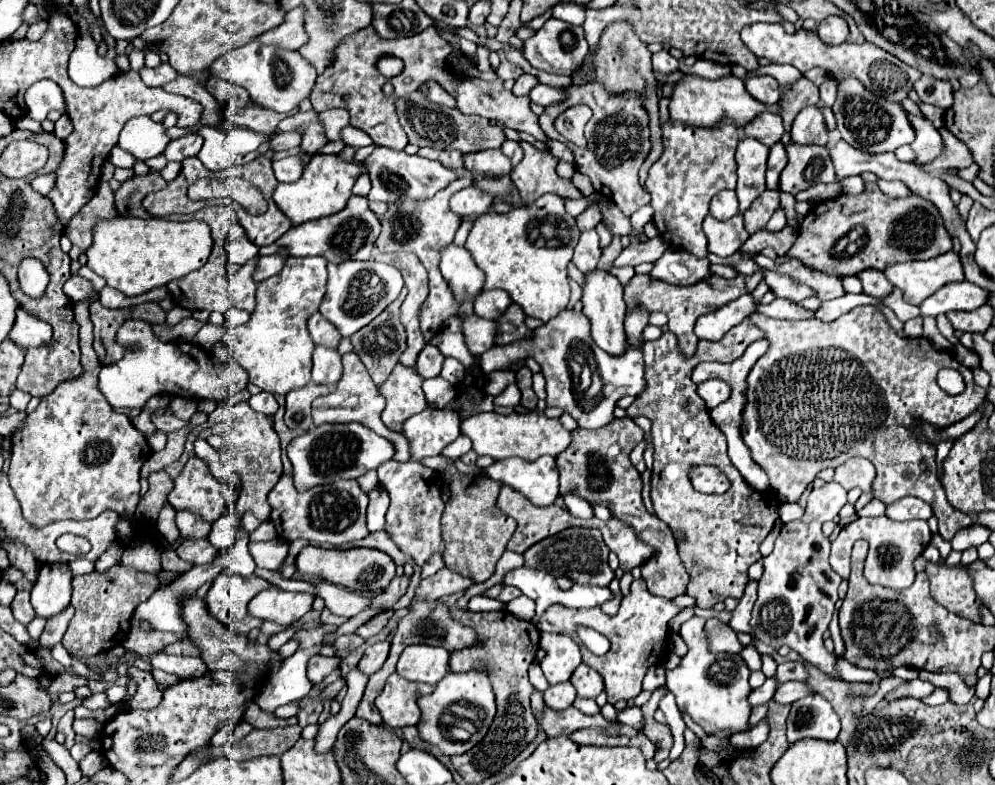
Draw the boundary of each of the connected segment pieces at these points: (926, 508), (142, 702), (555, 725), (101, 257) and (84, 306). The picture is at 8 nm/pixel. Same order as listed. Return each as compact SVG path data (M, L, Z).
M902 497L902 499L886 505L886 515L896 521L908 521L908 519L928 521L932 517L932 509L926 501L922 501L918 497Z
M130 667L128 673L138 681L138 691L128 703L130 709L154 709L154 707L158 707L162 701L162 693L158 691L154 677L150 673L138 671L134 667Z
M544 707L538 725L548 737L558 737L558 735L572 735L582 727L610 727L612 723L608 723L602 715L584 715L576 707L568 707L564 711Z
M116 217L100 221L94 229L94 241L88 249L88 267L106 279L106 285L128 297L164 287L174 279L200 269L212 251L210 227L204 221L166 221Z
M76 301L72 309L80 325L84 373L80 379L60 383L46 395L38 409L26 417L26 427L12 435L10 487L22 505L24 517L36 527L58 519L94 519L106 509L132 515L140 499L140 467L152 453L146 437L132 427L130 419L112 411L100 395L96 375L102 365L92 349L88 303Z

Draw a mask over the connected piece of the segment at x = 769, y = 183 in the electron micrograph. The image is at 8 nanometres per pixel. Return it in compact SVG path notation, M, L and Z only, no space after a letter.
M776 143L770 147L770 157L768 157L768 169L766 169L766 187L768 189L778 189L778 177L782 167L786 165L786 151L782 143Z

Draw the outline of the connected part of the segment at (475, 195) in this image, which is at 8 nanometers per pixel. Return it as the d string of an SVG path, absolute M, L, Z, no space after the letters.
M470 185L462 191L458 191L456 195L452 195L450 207L454 213L458 213L462 217L480 217L490 209L492 201L494 201L492 193L476 187L476 185Z

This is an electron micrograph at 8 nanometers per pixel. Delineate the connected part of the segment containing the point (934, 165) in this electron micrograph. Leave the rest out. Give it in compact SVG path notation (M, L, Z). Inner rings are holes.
M943 126L938 131L942 136L942 143L944 143L942 155L936 157L932 163L920 165L922 171L926 171L926 173L938 173L938 171L952 169L952 167L954 169L968 167L972 163L972 159L968 155L968 147L964 147L964 143L960 143L946 127Z

